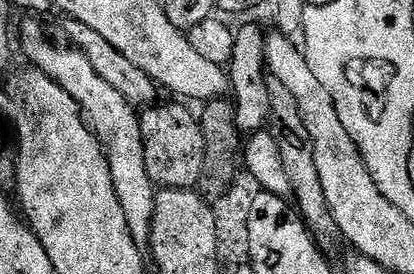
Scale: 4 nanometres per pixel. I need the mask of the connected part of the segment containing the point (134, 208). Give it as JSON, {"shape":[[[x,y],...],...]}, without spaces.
{"shape":[[[29,16],[26,19],[21,26],[21,46],[29,57],[26,59],[38,70],[51,76],[51,80],[55,80],[55,84],[59,84],[79,104],[85,122],[105,150],[111,168],[111,184],[115,184],[119,204],[123,204],[123,216],[127,216],[131,236],[137,246],[148,247],[157,190],[151,176],[147,176],[147,160],[143,160],[143,132],[138,111],[120,92],[115,92],[115,88],[107,84],[107,80],[103,80],[95,68],[91,68],[91,60],[87,60],[81,50],[69,44],[60,46],[52,42],[45,35],[44,28],[37,23],[40,21],[36,17]]]}

